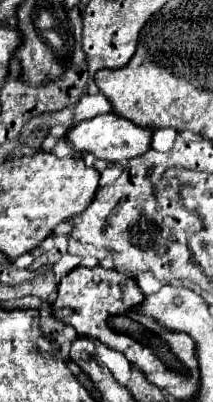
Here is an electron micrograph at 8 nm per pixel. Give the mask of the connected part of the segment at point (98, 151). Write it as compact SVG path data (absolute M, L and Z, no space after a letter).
M101 114L101 116L95 116L91 120L75 122L65 134L65 138L73 144L73 150L77 154L89 152L105 162L121 162L121 160L129 160L129 158L145 154L149 150L151 136L153 136L153 130L137 126L123 116L117 116L117 114Z

